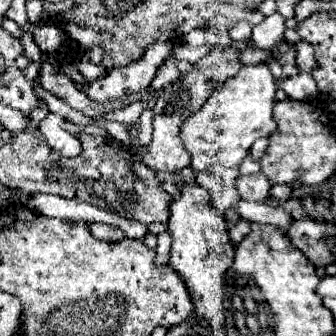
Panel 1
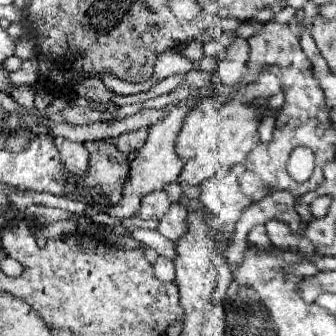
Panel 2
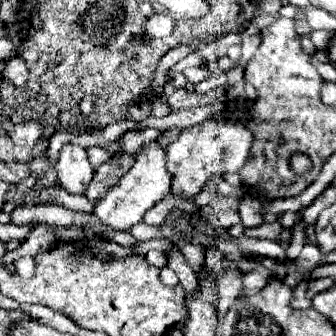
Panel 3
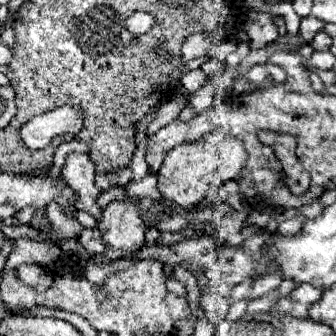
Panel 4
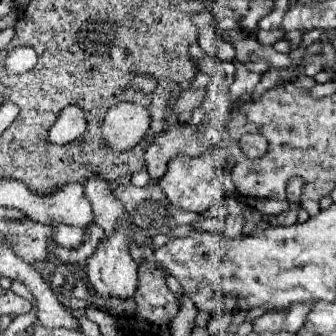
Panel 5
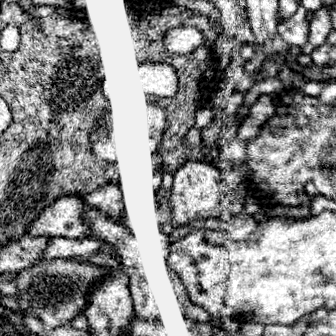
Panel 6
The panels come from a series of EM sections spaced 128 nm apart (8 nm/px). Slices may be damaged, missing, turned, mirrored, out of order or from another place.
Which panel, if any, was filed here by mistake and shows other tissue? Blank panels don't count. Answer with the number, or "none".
none

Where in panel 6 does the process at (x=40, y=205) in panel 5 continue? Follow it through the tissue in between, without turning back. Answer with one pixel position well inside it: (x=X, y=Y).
(x=63, y=220)

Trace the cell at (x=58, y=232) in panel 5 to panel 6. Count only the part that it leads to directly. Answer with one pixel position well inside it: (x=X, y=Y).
(x=63, y=248)

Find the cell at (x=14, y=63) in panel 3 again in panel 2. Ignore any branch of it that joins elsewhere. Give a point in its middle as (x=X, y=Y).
(x=26, y=76)

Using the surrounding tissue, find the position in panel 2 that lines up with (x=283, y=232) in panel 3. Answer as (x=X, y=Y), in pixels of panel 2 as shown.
(x=283, y=232)

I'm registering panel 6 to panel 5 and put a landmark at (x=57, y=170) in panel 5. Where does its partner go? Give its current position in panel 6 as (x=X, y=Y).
(x=36, y=175)

